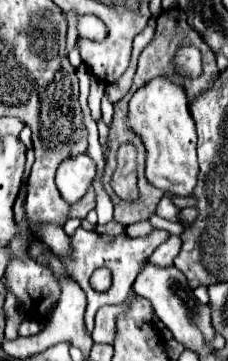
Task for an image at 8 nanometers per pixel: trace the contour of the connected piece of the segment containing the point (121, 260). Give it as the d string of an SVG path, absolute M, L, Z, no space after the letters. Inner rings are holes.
M82 227L76 229L76 233L70 237L70 245L72 245L70 253L64 255L64 257L58 257L58 259L62 261L66 275L70 279L74 279L82 287L86 297L88 297L86 317L84 317L88 333L92 333L92 329L94 329L94 315L96 315L96 311L102 305L118 305L118 303L122 303L128 297L128 291L130 291L132 283L134 283L134 277L138 275L138 269L142 267L142 261L146 261L154 253L154 249L162 241L166 241L166 237L168 237L168 231L162 231L162 229L154 229L150 235L138 237L138 239L130 239L128 235L108 237L108 235L100 235L96 231L86 231ZM98 267L106 267L106 269L112 271L112 287L106 293L94 293L94 289L88 283L92 271L98 269Z

